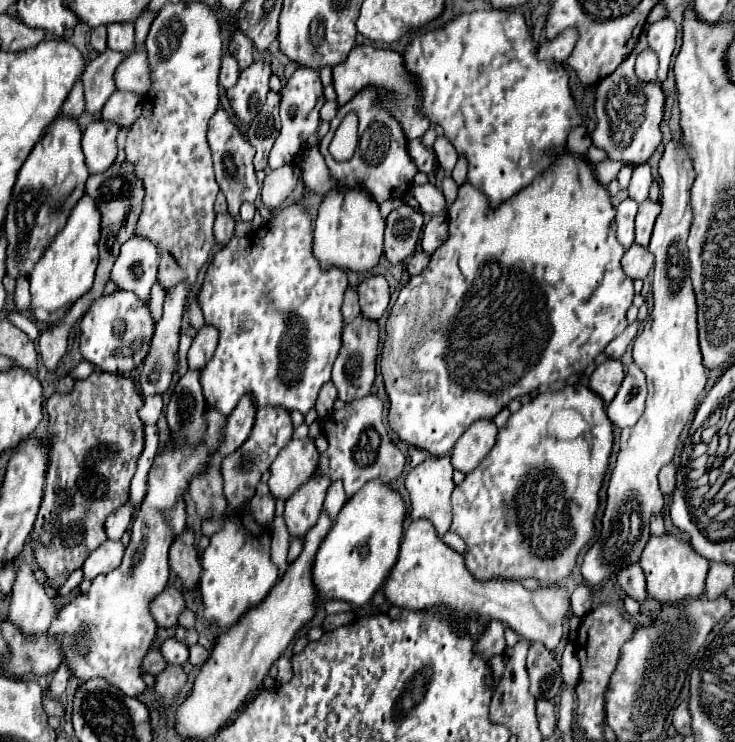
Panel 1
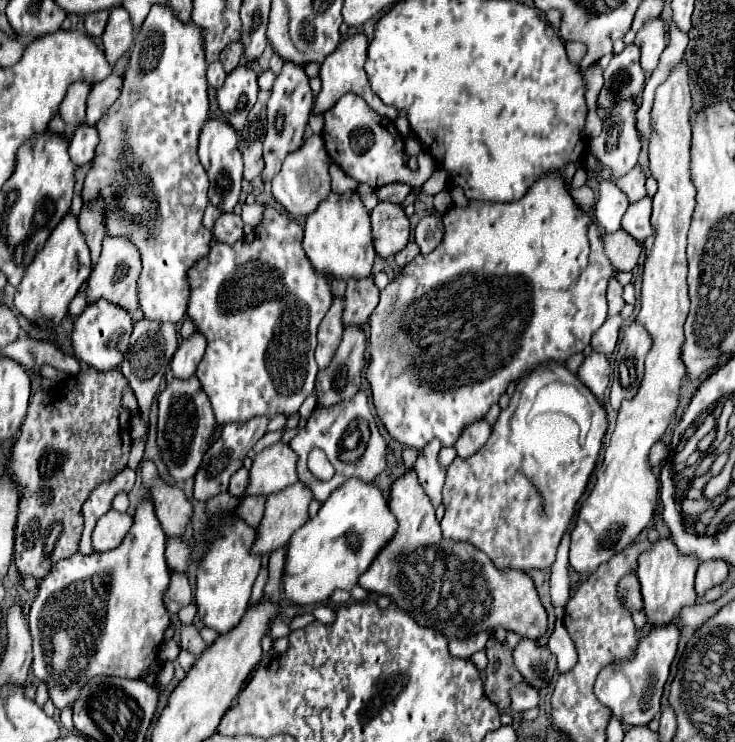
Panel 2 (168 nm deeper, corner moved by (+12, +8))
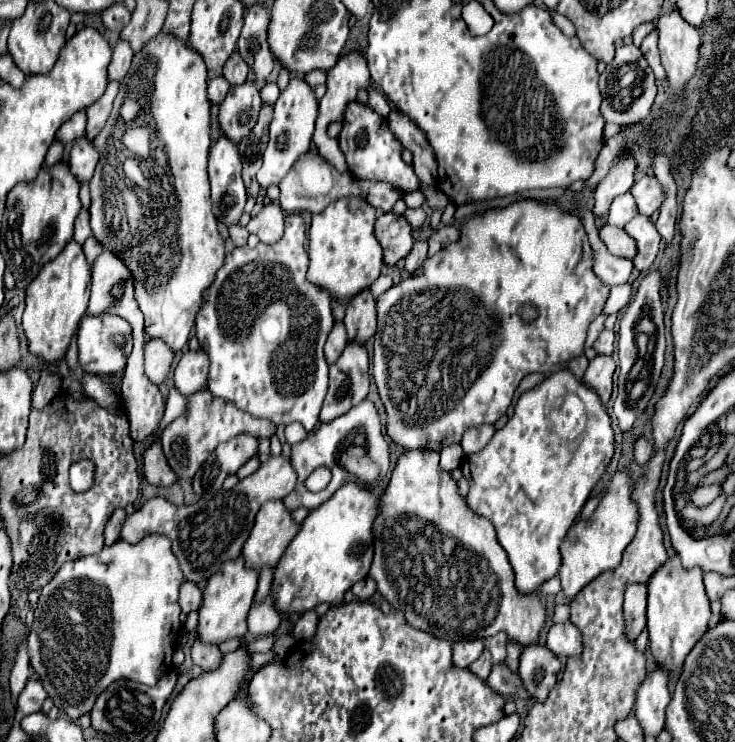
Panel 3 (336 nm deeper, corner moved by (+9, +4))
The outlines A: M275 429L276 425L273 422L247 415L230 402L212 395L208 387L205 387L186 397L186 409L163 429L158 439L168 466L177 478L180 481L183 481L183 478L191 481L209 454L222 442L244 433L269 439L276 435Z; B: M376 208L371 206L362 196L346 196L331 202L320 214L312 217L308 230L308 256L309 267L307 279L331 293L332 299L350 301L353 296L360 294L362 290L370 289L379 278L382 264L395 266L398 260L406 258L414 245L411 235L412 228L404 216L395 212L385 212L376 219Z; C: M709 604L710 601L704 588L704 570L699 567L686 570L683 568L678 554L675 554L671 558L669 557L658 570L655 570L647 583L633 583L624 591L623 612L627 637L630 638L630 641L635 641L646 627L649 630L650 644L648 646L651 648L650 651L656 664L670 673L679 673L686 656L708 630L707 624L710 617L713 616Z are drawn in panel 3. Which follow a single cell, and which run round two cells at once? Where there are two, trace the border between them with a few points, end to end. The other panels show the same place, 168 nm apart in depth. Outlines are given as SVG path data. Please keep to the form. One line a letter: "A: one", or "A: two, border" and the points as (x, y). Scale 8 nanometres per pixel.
A: one
B: two, border (376, 219), (373, 225), (373, 235), (380, 246), (381, 260), (383, 262)
C: two, border (646, 583), (646, 605), (646, 626)

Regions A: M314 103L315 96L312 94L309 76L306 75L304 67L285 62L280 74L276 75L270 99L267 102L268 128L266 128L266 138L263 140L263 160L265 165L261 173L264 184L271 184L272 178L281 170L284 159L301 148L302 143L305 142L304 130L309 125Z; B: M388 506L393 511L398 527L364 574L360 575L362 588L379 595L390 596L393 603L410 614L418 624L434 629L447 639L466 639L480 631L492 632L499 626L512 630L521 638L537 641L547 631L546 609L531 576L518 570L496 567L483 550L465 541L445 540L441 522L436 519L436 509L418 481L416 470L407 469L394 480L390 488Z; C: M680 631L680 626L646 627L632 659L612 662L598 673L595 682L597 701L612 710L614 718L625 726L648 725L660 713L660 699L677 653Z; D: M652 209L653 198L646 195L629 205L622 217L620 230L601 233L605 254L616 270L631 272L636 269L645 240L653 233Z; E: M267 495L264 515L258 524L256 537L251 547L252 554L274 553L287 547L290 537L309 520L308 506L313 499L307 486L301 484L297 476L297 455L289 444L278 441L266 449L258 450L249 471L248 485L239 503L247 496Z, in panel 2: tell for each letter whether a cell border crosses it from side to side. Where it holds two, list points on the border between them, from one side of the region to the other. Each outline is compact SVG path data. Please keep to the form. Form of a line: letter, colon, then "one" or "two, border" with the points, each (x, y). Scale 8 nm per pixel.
A: one
B: one
C: one
D: two, border (621, 229), (632, 237), (642, 245)
E: two, border (299, 481), (295, 481), (267, 495)

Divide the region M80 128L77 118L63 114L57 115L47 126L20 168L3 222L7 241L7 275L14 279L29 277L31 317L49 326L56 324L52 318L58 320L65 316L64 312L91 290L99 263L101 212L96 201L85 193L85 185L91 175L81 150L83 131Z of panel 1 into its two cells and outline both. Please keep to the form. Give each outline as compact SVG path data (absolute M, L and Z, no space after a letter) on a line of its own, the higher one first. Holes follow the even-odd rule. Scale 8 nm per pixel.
M57 115L20 168L3 222L7 241L6 272L14 279L30 276L85 193L85 185L91 175L81 150L83 131L80 128L77 118Z
M83 194L75 209L68 215L66 225L48 245L43 257L32 269L29 276L32 319L53 326L52 321L62 318L76 301L88 293L95 281L99 263L99 241L101 238L101 212L96 201Z

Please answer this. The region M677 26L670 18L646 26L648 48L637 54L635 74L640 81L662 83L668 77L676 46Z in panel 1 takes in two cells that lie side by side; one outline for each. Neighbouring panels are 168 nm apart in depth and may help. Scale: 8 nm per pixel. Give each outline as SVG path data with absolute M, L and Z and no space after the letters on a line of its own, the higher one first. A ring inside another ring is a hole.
M664 18L655 24L646 26L648 47L657 55L659 67L657 71L657 82L662 83L668 77L669 66L673 57L674 46L676 46L677 26L670 18Z
M648 47L637 54L635 61L635 74L640 81L656 82L659 60L653 50Z

